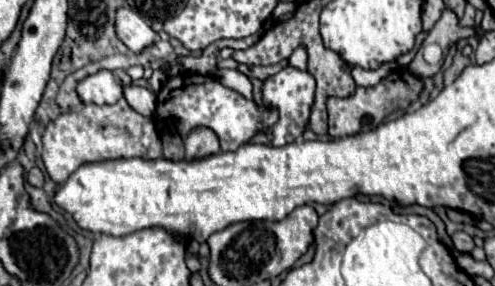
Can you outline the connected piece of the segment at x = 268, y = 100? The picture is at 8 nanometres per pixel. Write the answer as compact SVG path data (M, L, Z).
M285 66L277 74L263 80L261 98L263 98L265 106L279 110L279 120L271 128L271 134L273 134L271 146L291 144L293 140L297 140L303 134L303 130L309 122L311 106L313 106L313 100L315 100L315 78L309 72L301 72L293 66Z

